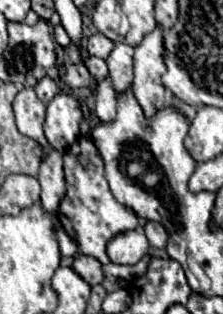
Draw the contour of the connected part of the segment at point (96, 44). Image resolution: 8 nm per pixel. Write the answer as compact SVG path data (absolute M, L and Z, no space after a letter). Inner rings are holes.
M95 33L87 39L89 55L101 57L101 59L107 59L107 55L113 51L113 47L115 47L115 43L111 39L107 39L105 35L101 35L101 33Z

